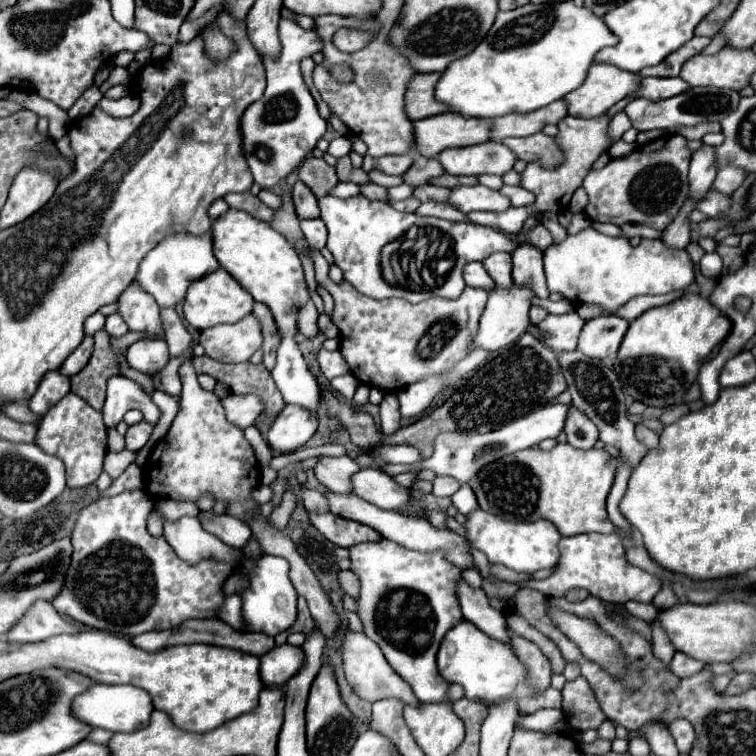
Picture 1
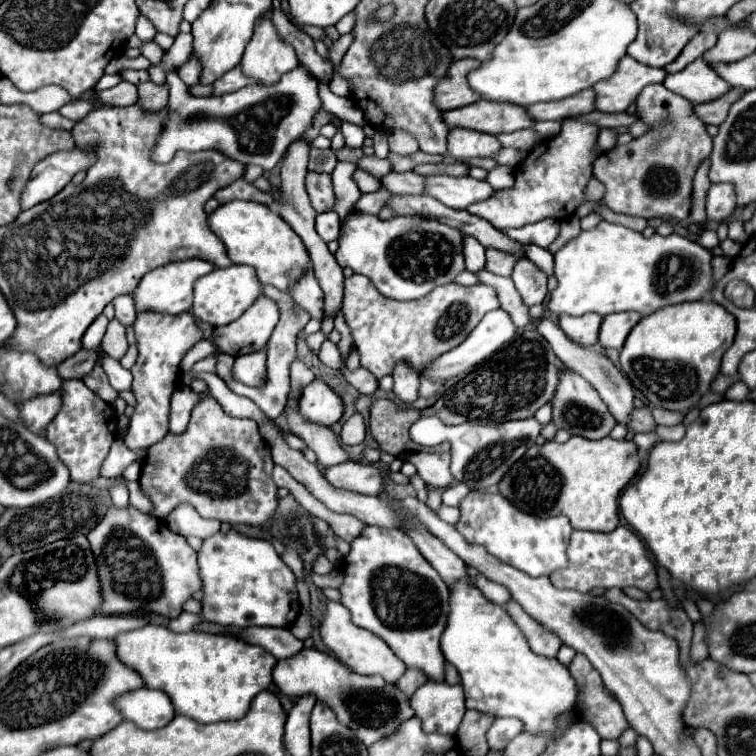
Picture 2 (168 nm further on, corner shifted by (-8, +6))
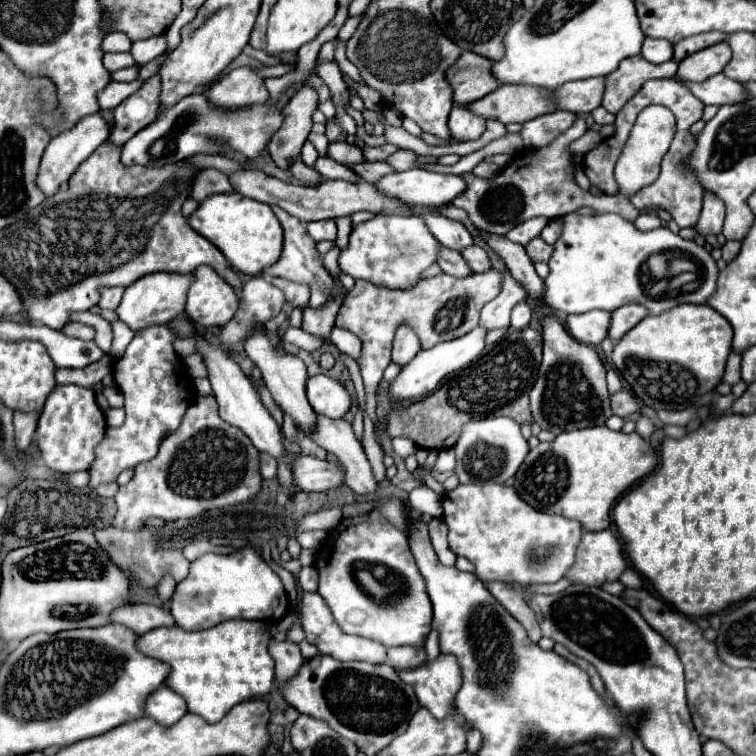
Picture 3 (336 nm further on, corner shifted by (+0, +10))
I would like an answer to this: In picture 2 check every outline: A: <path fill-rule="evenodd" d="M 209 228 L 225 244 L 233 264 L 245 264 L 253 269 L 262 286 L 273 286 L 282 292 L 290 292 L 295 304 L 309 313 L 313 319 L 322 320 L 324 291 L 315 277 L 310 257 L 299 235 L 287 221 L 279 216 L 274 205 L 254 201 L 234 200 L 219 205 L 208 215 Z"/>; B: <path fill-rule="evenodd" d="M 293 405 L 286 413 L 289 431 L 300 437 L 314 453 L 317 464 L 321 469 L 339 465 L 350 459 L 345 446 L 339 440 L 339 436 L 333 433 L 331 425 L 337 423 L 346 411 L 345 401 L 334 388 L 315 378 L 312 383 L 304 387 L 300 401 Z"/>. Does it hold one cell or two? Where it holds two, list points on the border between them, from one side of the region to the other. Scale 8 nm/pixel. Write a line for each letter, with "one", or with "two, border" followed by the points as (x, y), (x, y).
A: two, border (310, 266), (289, 286), (290, 291)
B: two, border (299, 402), (299, 411), (308, 420), (330, 426)

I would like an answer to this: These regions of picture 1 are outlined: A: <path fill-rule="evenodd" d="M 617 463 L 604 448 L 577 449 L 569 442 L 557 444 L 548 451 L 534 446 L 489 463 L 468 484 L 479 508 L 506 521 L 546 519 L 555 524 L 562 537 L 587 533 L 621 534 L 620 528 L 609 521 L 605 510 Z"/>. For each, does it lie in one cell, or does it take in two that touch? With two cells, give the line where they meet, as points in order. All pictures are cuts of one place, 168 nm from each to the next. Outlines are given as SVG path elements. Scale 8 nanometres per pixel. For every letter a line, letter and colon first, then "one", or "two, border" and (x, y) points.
A: one

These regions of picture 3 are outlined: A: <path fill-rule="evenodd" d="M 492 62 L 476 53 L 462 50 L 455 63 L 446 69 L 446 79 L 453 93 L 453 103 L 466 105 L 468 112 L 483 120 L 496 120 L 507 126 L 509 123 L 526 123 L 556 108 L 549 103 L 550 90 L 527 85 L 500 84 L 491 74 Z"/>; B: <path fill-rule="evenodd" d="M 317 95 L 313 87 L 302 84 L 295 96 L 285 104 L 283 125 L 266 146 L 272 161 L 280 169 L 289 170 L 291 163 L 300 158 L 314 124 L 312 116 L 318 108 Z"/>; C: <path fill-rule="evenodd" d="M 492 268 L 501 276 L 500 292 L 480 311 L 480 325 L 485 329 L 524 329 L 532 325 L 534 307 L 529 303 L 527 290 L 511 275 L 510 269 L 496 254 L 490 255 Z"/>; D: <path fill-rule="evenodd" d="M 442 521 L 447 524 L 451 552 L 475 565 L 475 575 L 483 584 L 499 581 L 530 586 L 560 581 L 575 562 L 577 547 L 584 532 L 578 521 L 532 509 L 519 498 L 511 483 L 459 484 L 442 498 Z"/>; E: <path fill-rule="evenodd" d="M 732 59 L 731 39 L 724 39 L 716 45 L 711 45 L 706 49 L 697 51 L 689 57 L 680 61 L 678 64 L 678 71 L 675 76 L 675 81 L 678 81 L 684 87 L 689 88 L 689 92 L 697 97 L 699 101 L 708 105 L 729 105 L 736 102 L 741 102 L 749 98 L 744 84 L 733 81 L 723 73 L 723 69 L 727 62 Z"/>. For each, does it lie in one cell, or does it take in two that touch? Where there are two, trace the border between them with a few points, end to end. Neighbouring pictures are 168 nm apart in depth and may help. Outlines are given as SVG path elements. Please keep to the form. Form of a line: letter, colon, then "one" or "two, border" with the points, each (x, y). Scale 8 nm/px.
A: two, border (500, 86), (483, 96), (466, 105)
B: one
C: two, border (528, 302), (519, 303), (510, 312), (509, 327)
D: one
E: two, border (722, 72), (717, 72), (700, 81), (684, 80), (675, 76)

